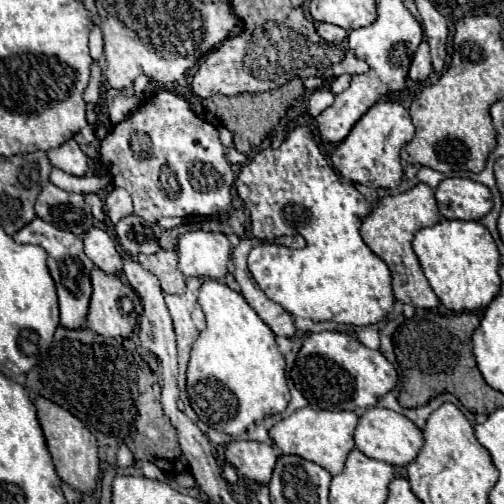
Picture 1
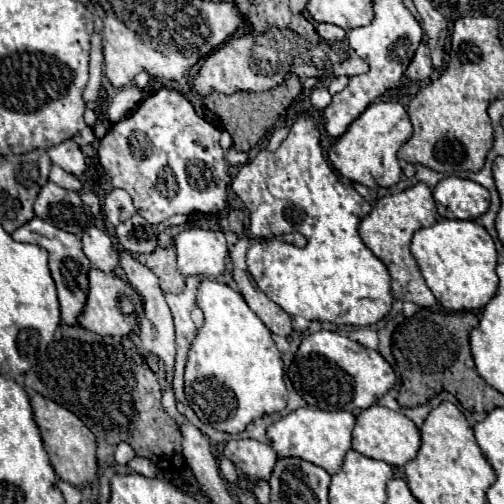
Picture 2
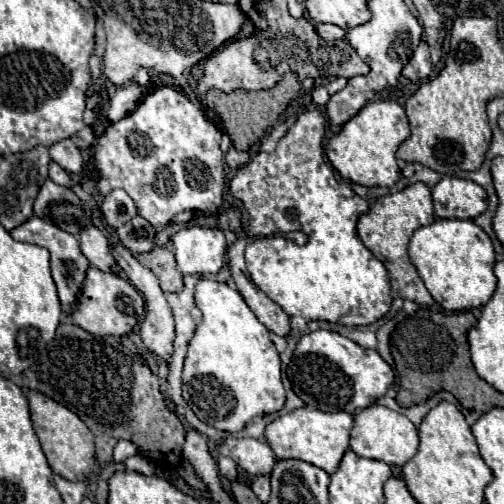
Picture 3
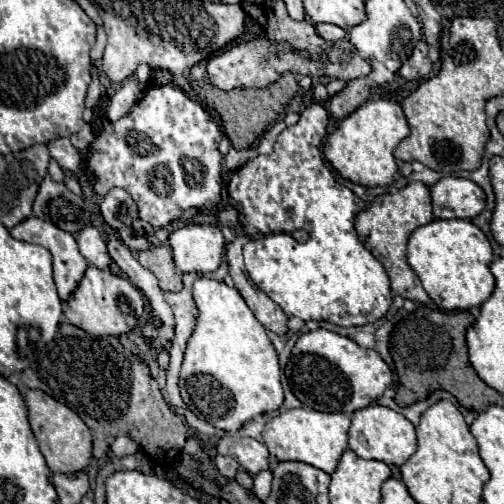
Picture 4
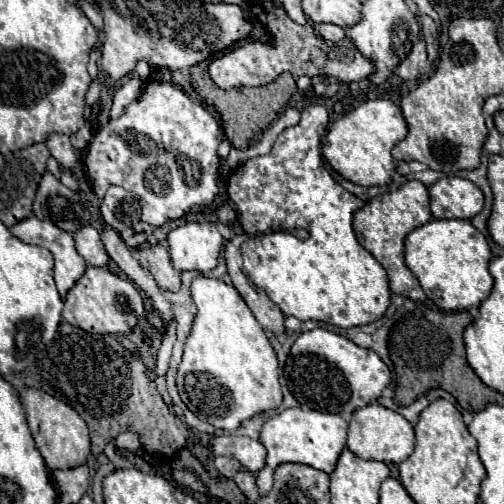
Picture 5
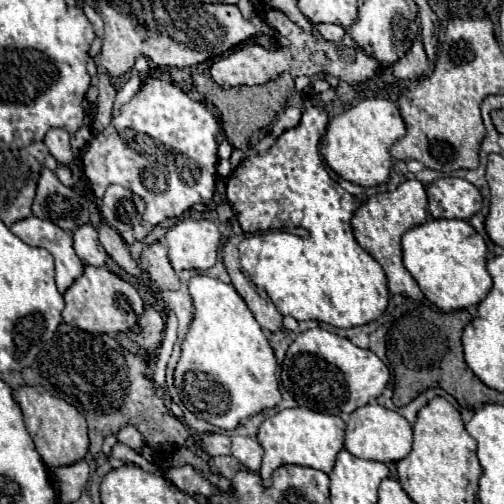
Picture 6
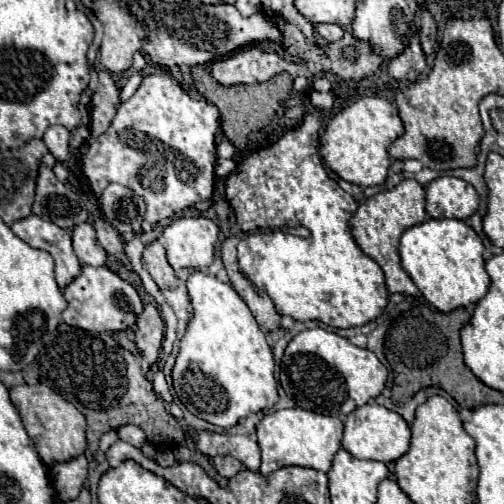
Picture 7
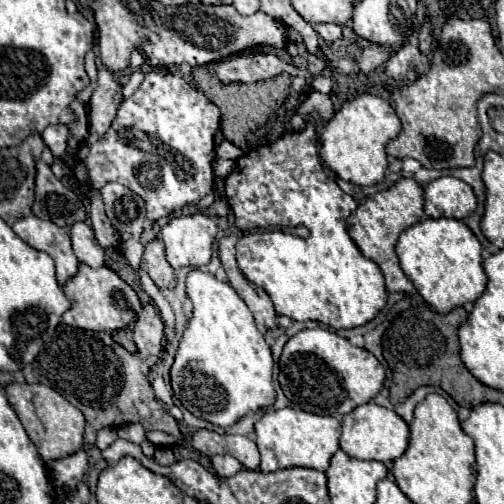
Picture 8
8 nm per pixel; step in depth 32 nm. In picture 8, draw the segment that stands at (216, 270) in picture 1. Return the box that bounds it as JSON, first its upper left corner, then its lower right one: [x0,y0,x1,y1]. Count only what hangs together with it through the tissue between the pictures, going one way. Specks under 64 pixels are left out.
[160,214,216,268]

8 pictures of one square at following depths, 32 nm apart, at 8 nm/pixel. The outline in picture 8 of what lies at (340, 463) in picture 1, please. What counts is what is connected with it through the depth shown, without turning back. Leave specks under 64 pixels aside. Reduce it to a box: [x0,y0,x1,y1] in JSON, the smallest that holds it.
[256,410,340,474]

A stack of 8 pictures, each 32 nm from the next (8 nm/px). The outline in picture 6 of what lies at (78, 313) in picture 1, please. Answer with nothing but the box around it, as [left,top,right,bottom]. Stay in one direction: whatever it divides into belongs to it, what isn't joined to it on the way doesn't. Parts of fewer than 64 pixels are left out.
[10,216,84,292]

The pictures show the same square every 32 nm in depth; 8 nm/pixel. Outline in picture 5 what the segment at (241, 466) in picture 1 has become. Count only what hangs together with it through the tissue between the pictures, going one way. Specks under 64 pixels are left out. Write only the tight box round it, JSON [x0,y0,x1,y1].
[210,436,266,474]

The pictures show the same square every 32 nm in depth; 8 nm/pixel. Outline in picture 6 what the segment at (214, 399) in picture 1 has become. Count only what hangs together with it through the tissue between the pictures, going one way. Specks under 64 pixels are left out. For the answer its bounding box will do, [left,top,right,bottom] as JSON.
[174,274,280,430]

